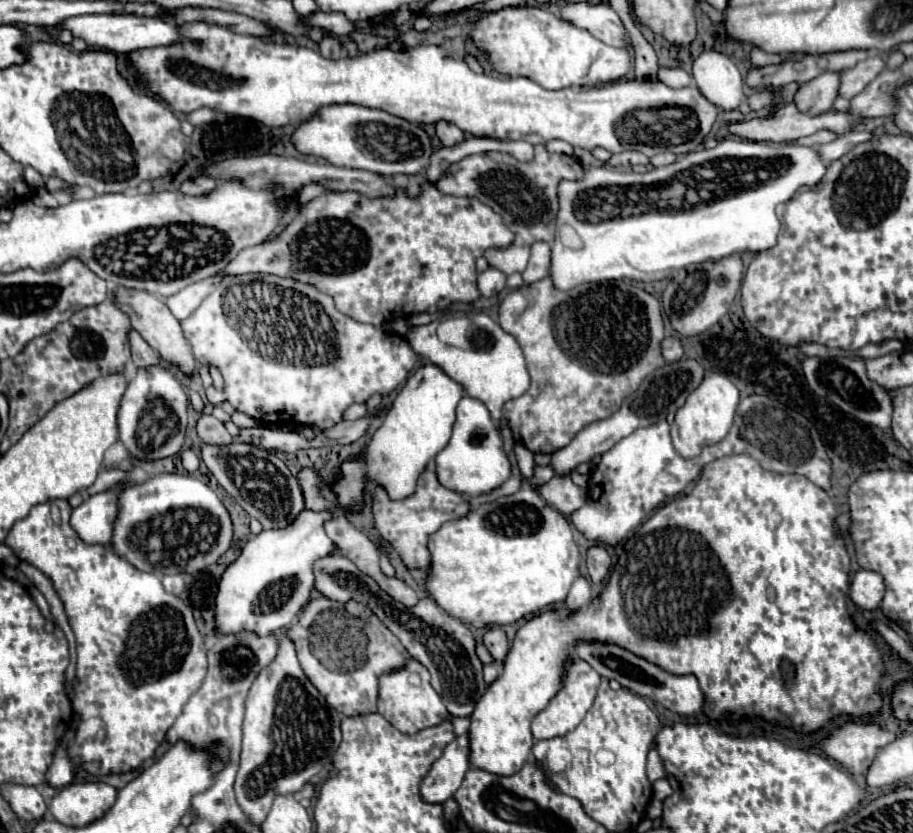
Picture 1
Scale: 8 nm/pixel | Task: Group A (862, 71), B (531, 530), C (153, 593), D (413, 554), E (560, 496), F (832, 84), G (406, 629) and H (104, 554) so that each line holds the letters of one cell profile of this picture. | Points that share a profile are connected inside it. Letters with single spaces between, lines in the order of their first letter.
A
B
C H
D
E
F
G

